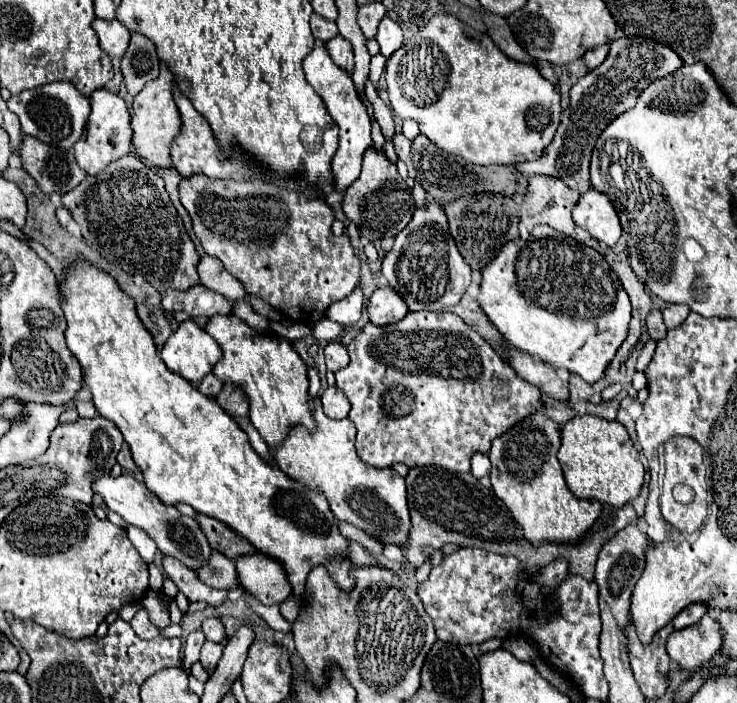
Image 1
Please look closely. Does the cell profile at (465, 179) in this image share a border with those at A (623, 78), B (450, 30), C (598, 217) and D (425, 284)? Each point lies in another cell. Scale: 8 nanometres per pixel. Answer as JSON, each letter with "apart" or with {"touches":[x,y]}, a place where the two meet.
{"A":{"touches":[515,171]},"B":{"touches":[460,156]},"C":"apart","D":{"touches":[436,199]}}

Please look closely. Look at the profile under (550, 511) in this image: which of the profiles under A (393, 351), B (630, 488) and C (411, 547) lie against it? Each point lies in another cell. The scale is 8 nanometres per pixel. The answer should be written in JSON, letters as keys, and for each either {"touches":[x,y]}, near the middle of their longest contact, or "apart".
{"A":{"touches":[510,427]},"B":{"touches":[564,476]},"C":{"touches":[543,541]}}

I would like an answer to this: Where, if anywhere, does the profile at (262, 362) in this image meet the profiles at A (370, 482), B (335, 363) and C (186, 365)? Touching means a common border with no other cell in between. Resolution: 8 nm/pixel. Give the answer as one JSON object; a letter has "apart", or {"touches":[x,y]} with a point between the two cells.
{"A":{"touches":[301,425]},"B":"apart","C":{"touches":[218,345]}}

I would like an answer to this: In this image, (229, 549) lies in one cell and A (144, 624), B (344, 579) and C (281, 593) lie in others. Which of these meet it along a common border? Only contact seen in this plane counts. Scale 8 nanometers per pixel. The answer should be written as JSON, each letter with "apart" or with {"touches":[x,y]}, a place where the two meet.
{"A":"apart","B":{"touches":[228,527]},"C":{"touches":[243,555]}}

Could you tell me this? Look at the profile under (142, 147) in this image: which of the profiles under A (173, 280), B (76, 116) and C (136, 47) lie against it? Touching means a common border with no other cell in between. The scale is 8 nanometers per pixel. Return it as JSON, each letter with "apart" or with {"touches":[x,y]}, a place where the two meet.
{"A":{"touches":[140,158]},"B":"apart","C":{"touches":[150,80]}}

